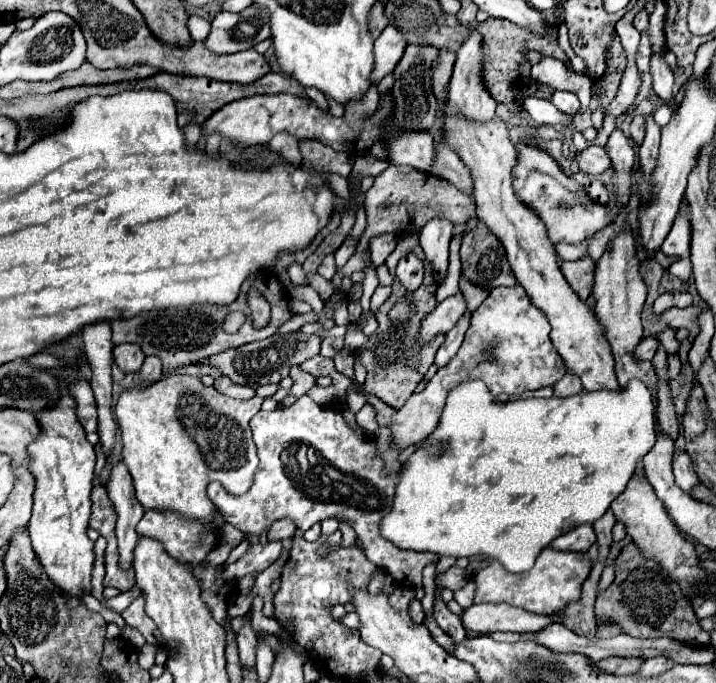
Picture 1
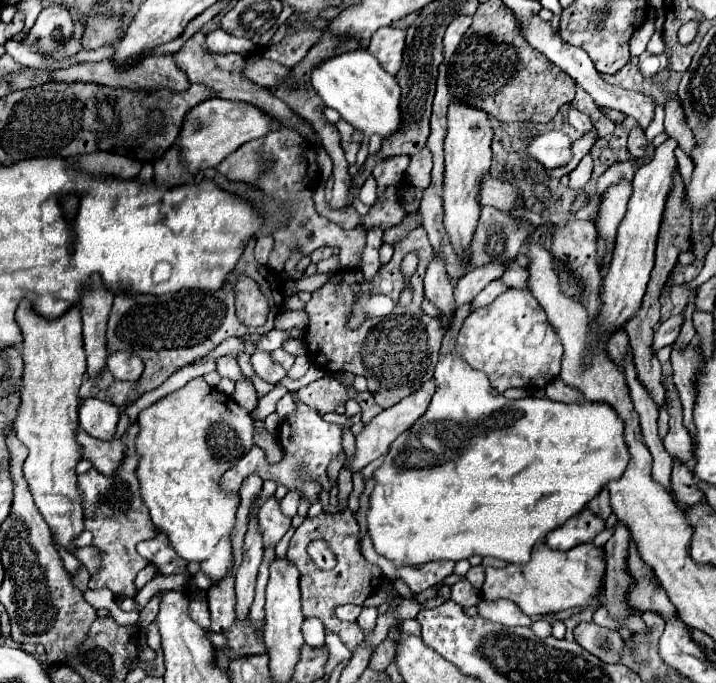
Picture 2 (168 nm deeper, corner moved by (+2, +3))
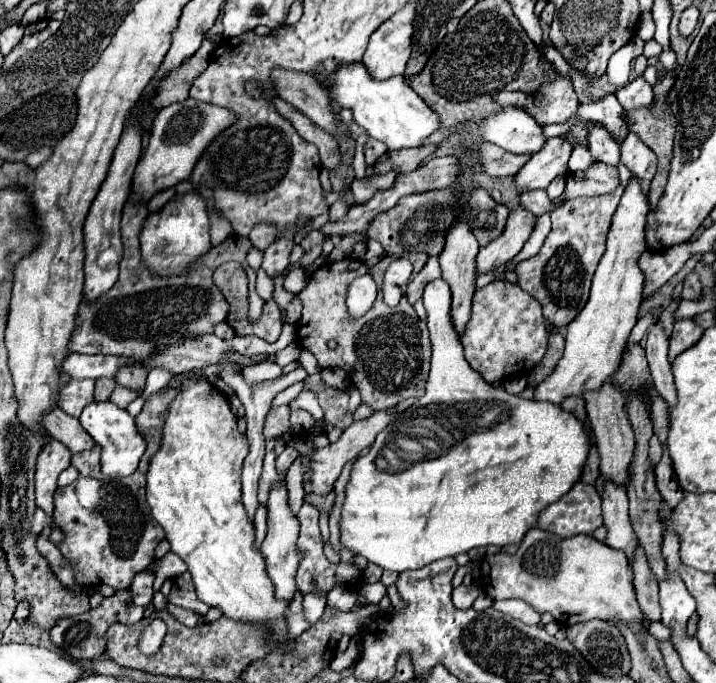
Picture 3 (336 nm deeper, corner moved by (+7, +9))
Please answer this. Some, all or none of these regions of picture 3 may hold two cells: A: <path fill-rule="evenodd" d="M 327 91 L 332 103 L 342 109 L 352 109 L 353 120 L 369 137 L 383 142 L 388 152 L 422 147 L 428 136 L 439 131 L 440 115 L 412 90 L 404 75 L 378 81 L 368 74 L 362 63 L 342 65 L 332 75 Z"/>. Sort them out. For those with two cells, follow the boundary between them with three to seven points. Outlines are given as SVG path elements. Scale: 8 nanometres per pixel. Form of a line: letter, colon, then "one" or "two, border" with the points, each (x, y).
A: one

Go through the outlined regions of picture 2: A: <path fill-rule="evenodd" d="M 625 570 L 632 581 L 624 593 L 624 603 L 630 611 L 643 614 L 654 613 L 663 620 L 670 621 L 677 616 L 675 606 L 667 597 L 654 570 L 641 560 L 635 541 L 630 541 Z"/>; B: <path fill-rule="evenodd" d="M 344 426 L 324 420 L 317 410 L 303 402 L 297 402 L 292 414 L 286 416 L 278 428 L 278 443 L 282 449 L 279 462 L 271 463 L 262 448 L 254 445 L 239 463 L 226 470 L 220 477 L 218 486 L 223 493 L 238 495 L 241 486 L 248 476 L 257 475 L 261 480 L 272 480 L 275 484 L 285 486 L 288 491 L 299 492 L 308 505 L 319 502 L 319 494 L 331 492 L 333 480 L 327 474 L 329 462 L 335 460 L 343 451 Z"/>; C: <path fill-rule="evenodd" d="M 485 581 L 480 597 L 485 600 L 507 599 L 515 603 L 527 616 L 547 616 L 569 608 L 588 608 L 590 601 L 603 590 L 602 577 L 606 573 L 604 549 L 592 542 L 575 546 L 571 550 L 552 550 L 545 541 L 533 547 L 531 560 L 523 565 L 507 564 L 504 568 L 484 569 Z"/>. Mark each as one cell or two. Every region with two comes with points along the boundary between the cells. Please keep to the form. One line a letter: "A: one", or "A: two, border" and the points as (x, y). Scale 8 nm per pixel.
A: one
B: one
C: one

